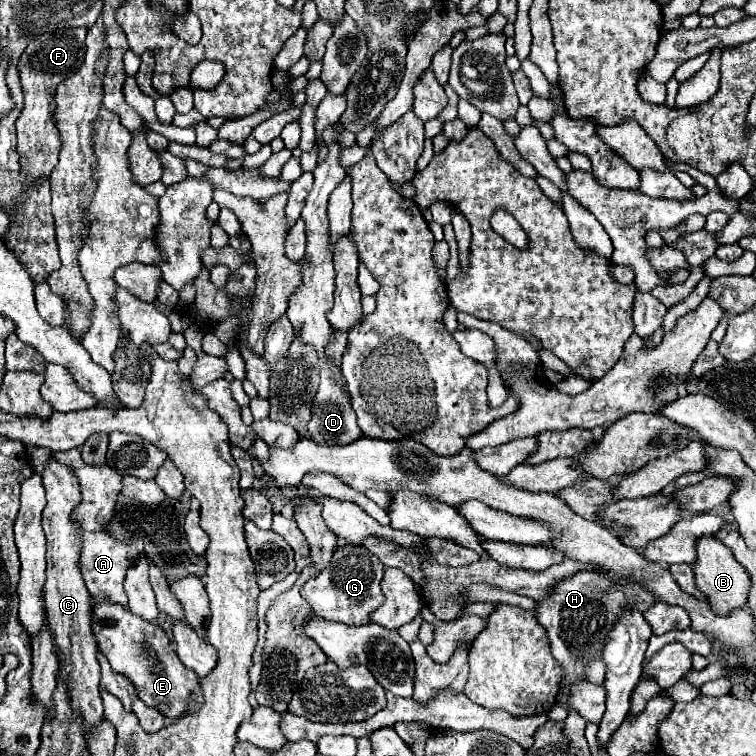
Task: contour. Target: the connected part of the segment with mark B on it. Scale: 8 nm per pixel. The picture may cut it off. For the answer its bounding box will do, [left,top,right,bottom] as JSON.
[693,536,749,614]

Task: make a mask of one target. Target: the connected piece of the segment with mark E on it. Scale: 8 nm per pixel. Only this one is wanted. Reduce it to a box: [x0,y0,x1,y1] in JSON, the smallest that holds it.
[91,602,203,720]

